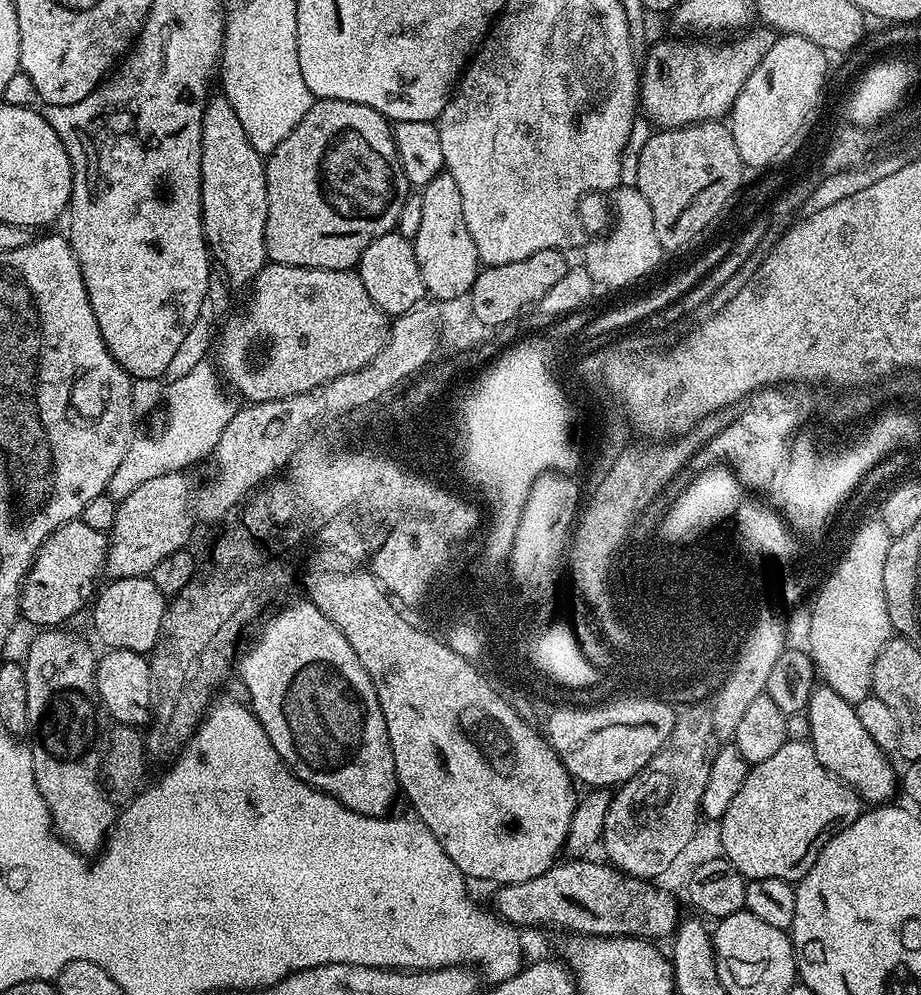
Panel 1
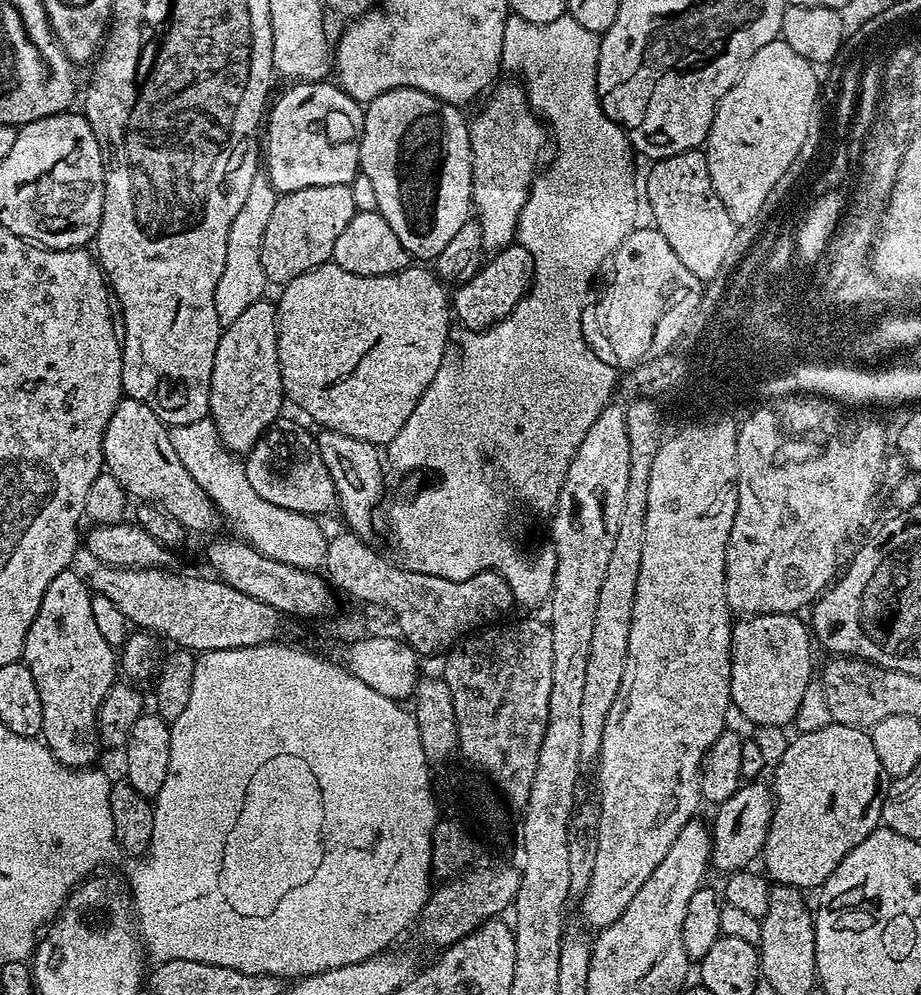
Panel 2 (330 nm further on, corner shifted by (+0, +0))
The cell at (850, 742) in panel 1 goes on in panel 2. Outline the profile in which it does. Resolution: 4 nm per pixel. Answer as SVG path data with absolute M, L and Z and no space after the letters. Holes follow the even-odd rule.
M762 614L740 618L732 625L732 669L730 670L731 707L736 708L749 720L752 726L769 724L770 726L788 726L802 706L802 698L809 684L813 683L812 648L814 640L807 623L800 621L796 614Z

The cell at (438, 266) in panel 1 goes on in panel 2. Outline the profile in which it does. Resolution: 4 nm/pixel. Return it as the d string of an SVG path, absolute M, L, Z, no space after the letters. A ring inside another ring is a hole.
M395 88L394 90L386 90L382 94L378 94L378 98L367 101L364 108L364 129L362 130L362 138L360 139L360 172L366 178L370 178L370 183L374 186L374 191L378 198L378 206L376 211L380 213L382 218L386 218L386 222L390 222L390 230L394 230L394 234L398 234L398 242L402 242L402 246L406 246L409 257L418 259L420 262L432 262L438 254L442 254L442 250L450 243L450 238L454 238L454 234L458 234L458 230L462 230L464 224L469 223L472 207L472 155L470 154L470 134L468 133L469 121L464 120L464 116L459 107L454 104L448 104L445 100L434 98L430 94L426 94L417 88Z

